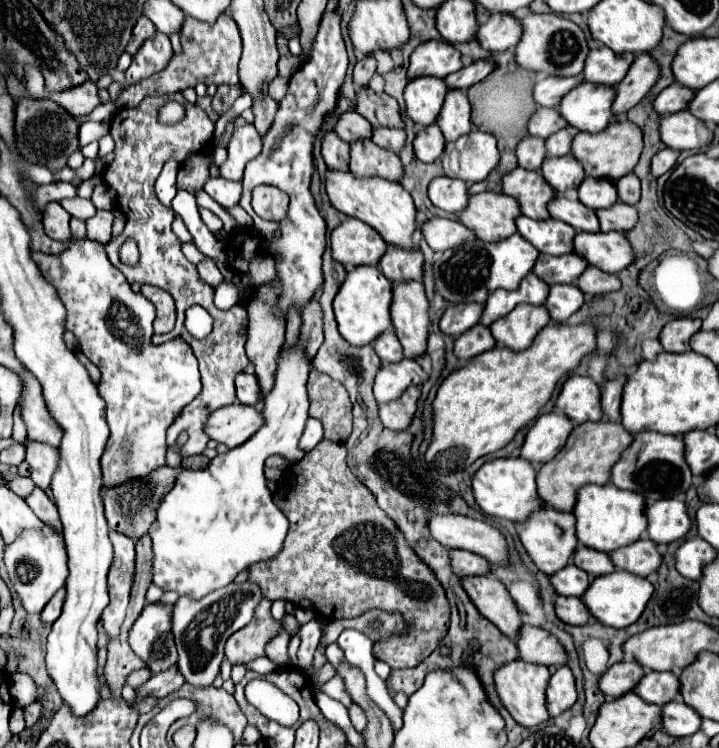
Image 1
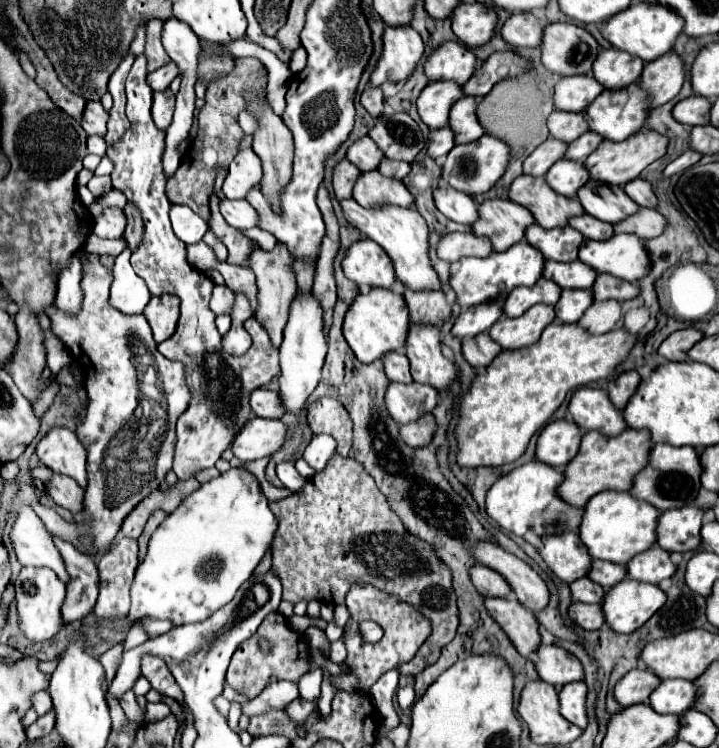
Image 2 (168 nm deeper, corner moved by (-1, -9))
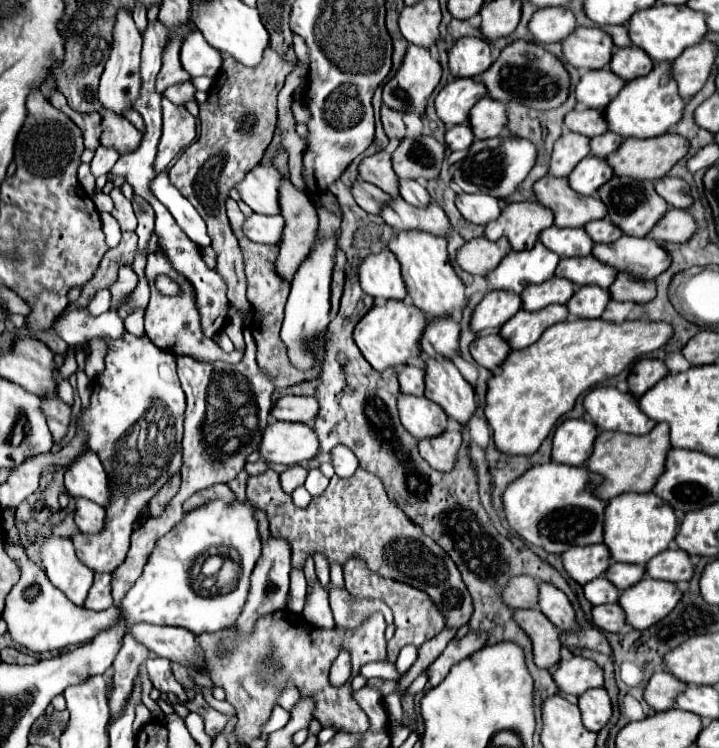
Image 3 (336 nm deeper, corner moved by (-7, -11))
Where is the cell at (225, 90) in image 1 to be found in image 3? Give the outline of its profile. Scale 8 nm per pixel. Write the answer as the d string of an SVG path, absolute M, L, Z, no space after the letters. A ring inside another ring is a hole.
M267 47L263 63L253 69L227 55L223 59L221 71L217 73L209 89L209 99L199 105L199 141L191 143L177 159L177 163L169 169L171 183L185 199L191 201L191 205L207 223L209 237L213 239L213 249L217 251L217 271L227 281L229 303L243 317L243 327L249 313L249 301L245 297L247 281L243 275L241 249L225 213L225 199L229 197L229 191L237 183L241 183L243 177L259 163L265 147L271 143L277 123L277 95L291 71L293 65L285 63L281 55L275 53L271 47Z

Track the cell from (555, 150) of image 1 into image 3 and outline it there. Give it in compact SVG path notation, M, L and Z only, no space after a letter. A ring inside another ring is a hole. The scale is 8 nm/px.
M607 131L605 135L599 135L599 137L593 137L591 139L591 153L597 155L597 157L601 157L601 159L605 159L621 143L623 143L623 137L621 135L615 135L613 131Z

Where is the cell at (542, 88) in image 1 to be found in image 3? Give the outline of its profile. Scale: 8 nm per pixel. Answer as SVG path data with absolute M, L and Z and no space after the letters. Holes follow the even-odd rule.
M597 69L597 71L585 71L575 95L577 101L585 107L593 109L605 109L607 103L623 89L623 79L615 77L611 69Z

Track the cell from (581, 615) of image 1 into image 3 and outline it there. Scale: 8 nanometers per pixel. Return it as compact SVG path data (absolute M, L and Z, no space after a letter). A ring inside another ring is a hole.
M619 603L593 607L593 623L599 629L611 631L611 633L619 633L627 627L627 621L625 621L625 615L623 615L623 609L619 607Z

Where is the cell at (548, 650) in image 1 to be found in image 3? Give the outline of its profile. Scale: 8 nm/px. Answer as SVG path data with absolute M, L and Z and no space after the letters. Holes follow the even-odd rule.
M585 657L561 659L557 671L553 673L555 683L559 685L563 695L579 697L583 691L593 687L603 687L603 669Z

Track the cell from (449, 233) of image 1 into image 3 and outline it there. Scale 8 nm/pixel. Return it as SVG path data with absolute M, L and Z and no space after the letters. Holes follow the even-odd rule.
M477 237L467 241L459 249L457 263L471 275L487 275L487 271L493 271L509 251L511 245L507 243L507 239L499 239L493 243L487 237Z

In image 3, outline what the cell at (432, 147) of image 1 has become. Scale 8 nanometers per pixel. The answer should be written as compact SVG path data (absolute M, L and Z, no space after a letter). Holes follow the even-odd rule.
M467 123L463 125L453 125L447 133L445 133L445 143L451 151L461 151L471 147L471 143L475 141L475 135L471 131L471 127Z

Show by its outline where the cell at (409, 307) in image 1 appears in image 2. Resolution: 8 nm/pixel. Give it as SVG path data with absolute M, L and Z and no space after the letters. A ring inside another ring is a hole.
M411 323L405 351L411 363L411 375L417 383L427 383L441 391L457 377L455 365L441 353L439 329Z

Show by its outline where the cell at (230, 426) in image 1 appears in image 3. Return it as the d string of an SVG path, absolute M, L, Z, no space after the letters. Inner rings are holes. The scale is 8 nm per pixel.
M277 421L265 429L261 441L261 457L283 465L301 465L313 459L319 451L315 431L305 423Z

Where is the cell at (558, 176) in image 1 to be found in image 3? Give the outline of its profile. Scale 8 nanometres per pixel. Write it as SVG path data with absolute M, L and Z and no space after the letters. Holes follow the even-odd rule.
M587 155L567 177L569 185L581 195L597 195L599 187L613 177L613 171L605 159Z

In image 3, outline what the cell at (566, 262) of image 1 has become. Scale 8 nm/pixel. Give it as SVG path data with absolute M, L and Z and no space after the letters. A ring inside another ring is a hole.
M587 255L561 259L555 275L565 277L575 285L599 285L607 289L615 281L617 271L611 271L611 267L603 267L603 263L593 259L593 255Z

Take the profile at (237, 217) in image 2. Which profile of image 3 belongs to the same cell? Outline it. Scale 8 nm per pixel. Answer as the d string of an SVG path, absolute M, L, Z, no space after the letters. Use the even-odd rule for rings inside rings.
M253 213L251 217L245 219L243 231L255 243L279 245L281 243L281 235L283 235L283 227L285 227L285 223L283 223L281 215L259 215L259 213Z

